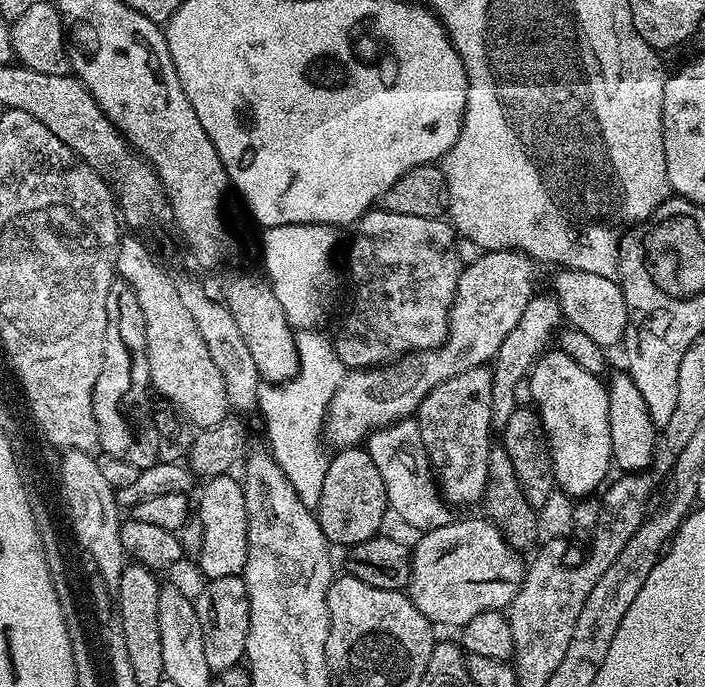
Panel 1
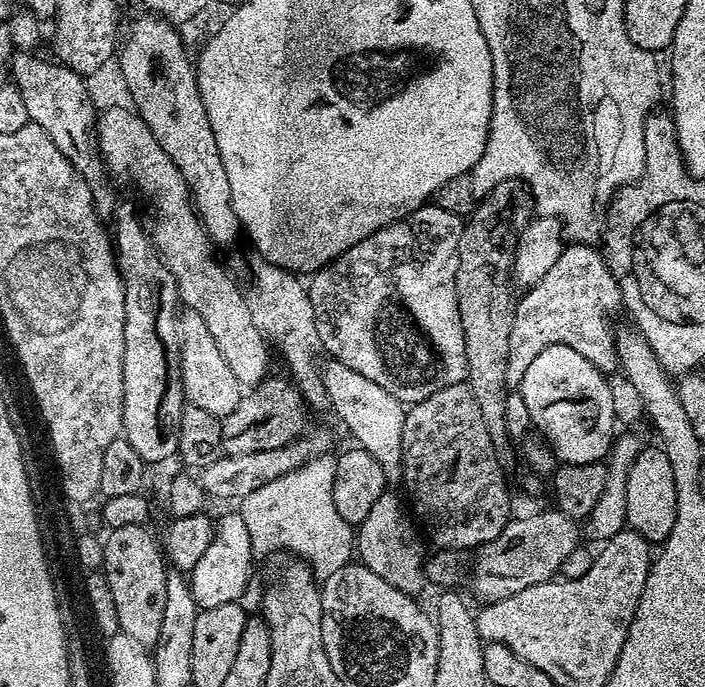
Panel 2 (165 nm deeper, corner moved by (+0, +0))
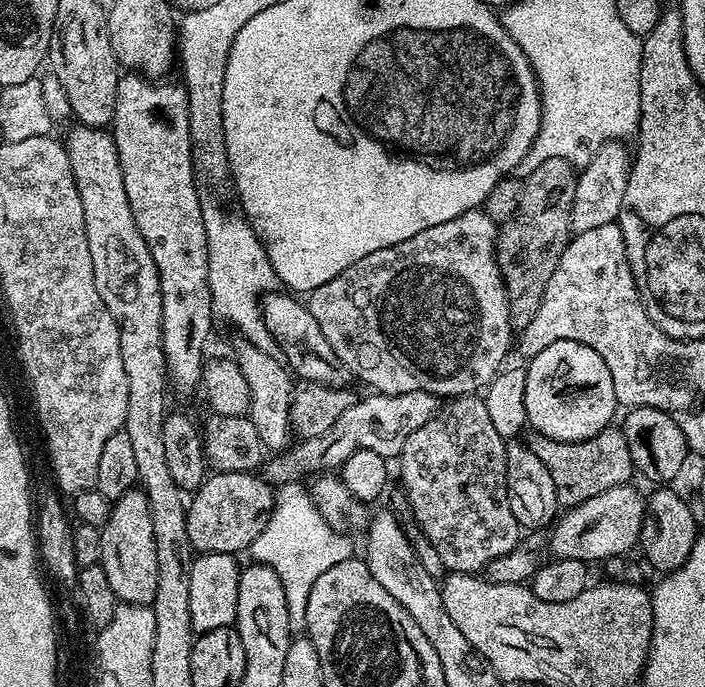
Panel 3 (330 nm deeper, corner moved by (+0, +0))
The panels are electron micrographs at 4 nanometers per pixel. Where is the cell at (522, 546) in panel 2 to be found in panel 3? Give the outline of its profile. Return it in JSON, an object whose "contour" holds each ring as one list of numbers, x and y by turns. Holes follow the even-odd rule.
{"contour":[[635,483,619,484,613,486,611,490,606,490,603,494,594,494,594,498,586,498,578,506,567,509,551,525,550,532,550,552,555,559,574,558,585,562,605,562,613,556,627,557,631,548,635,549,640,543,640,526,644,523,644,513,646,511,646,496,642,491,635,488]]}

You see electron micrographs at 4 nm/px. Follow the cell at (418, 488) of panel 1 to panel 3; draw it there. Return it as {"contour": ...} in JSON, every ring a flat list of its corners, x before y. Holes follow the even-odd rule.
{"contour":[[284,290,269,292,262,300,262,315,266,330,274,338,283,363,299,379,333,386,345,383,344,364,338,358,338,354,334,354,334,350,330,350,330,342,326,342,326,338,322,338,322,329,318,327,318,322,314,322,314,314,310,314,307,303,303,299]]}

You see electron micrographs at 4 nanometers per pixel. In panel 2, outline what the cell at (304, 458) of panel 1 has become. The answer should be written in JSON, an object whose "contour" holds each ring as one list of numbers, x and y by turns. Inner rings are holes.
{"contour":[[316,457,309,460,307,464,301,464,294,471,288,471,280,478,274,478,274,482,266,482,266,486,258,486,258,490,254,490,254,494,250,494,239,505,238,511,240,517,246,522,246,530,250,530,250,542,252,543,253,553,257,557,268,556,271,552,280,552,285,548,285,553,291,554,293,557,299,558,312,569,312,575,317,581,323,582,326,578,330,578,330,574,334,574,334,570,342,570,342,566,346,566,354,556,354,528,353,525,346,523,342,518,342,514,338,514,338,509,334,507,334,470,335,463,327,462,327,457]]}

